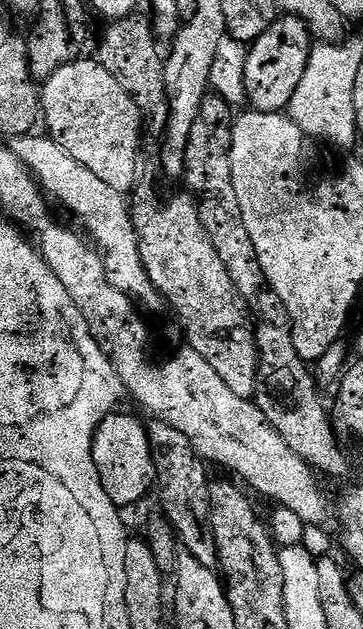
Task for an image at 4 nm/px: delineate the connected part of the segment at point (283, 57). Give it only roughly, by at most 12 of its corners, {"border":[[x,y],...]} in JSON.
{"border":[[298,17],[252,42],[249,101],[288,110],[315,53]]}

